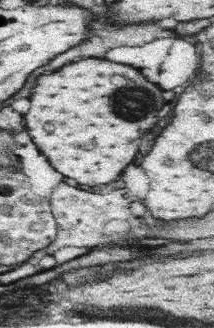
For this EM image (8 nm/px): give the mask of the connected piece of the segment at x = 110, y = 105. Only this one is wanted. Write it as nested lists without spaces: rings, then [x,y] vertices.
[[[83,58],[39,78],[31,96],[31,110],[25,116],[29,116],[29,134],[33,142],[49,158],[55,170],[69,178],[75,178],[79,184],[99,186],[109,184],[121,176],[121,172],[135,160],[143,136],[147,142],[159,134],[155,130],[161,120],[159,114],[165,104],[175,100],[175,92],[169,92],[167,98],[165,90],[161,90],[157,84],[151,84],[141,74],[141,70],[129,64],[109,62],[103,58]]]

